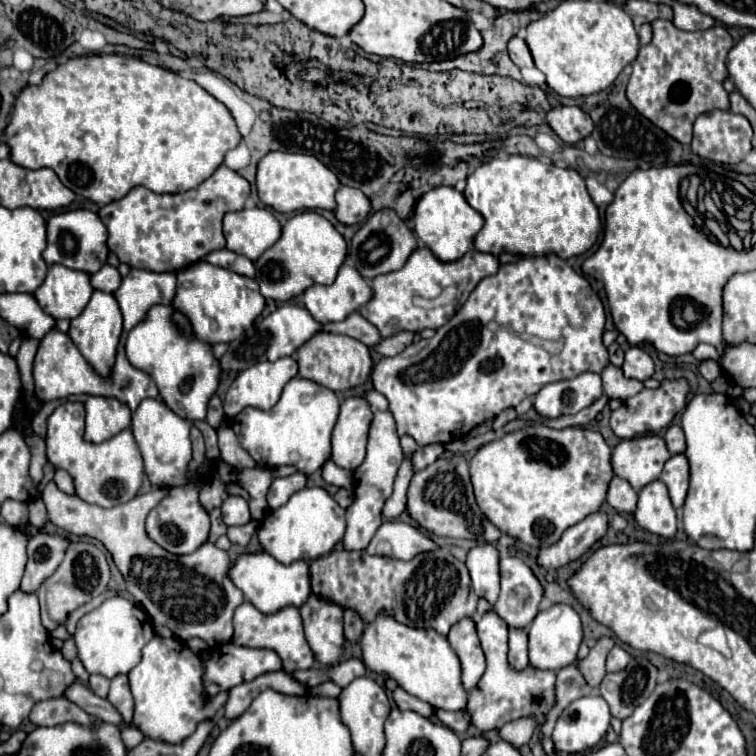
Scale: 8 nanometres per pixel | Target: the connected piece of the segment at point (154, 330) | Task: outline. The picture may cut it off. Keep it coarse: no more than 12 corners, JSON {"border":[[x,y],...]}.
{"border":[[169,305],[129,331],[133,367],[187,421],[207,415],[219,365]]}

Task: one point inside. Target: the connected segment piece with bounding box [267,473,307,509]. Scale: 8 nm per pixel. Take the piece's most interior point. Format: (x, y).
(282, 488)

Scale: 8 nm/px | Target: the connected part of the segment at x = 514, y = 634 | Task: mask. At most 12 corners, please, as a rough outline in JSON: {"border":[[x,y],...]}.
{"border":[[509,629],[509,665],[529,667],[527,633]]}

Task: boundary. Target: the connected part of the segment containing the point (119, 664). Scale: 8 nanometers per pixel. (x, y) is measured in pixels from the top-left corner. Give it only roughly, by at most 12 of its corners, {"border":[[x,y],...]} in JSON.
{"border":[[109,597],[77,623],[87,673],[129,673],[149,639],[147,613]]}

